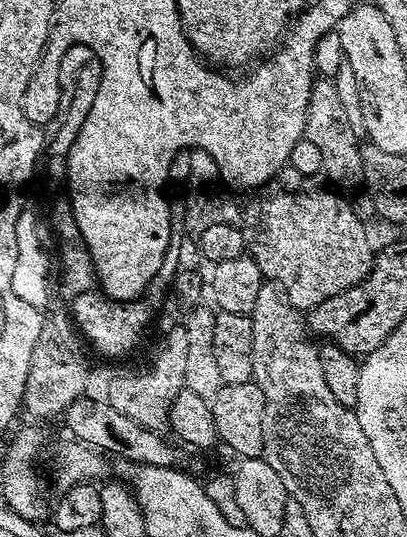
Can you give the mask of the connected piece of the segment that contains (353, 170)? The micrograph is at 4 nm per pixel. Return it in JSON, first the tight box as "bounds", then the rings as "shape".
{"bounds":[304,80,364,191],"shape":[[[314,80],[313,94],[307,107],[304,138],[315,143],[316,149],[319,150],[322,156],[321,173],[330,186],[341,191],[346,191],[345,189],[360,190],[364,186],[362,142],[355,135],[355,131],[351,131],[351,123],[341,106],[339,91],[335,91],[332,80]]]}

